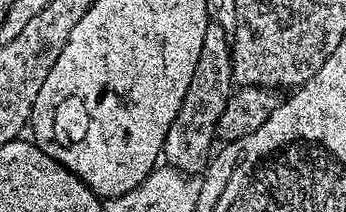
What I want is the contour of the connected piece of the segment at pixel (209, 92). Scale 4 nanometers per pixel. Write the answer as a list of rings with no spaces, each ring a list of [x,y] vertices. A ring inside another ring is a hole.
[[[210,23],[207,33],[203,33],[203,49],[199,49],[199,62],[195,65],[195,73],[191,73],[191,85],[187,85],[187,93],[183,93],[183,105],[179,105],[179,113],[175,113],[175,121],[171,121],[167,129],[163,159],[168,166],[191,176],[204,172],[214,150],[217,122],[233,86],[230,34],[219,25]]]

